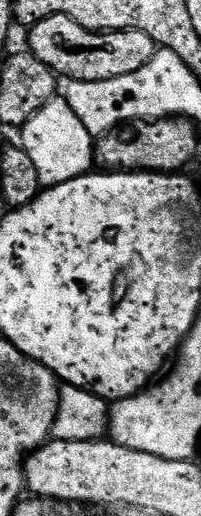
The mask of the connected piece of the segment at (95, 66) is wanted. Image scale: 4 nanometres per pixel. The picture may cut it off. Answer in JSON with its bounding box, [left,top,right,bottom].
[28,16,159,82]

